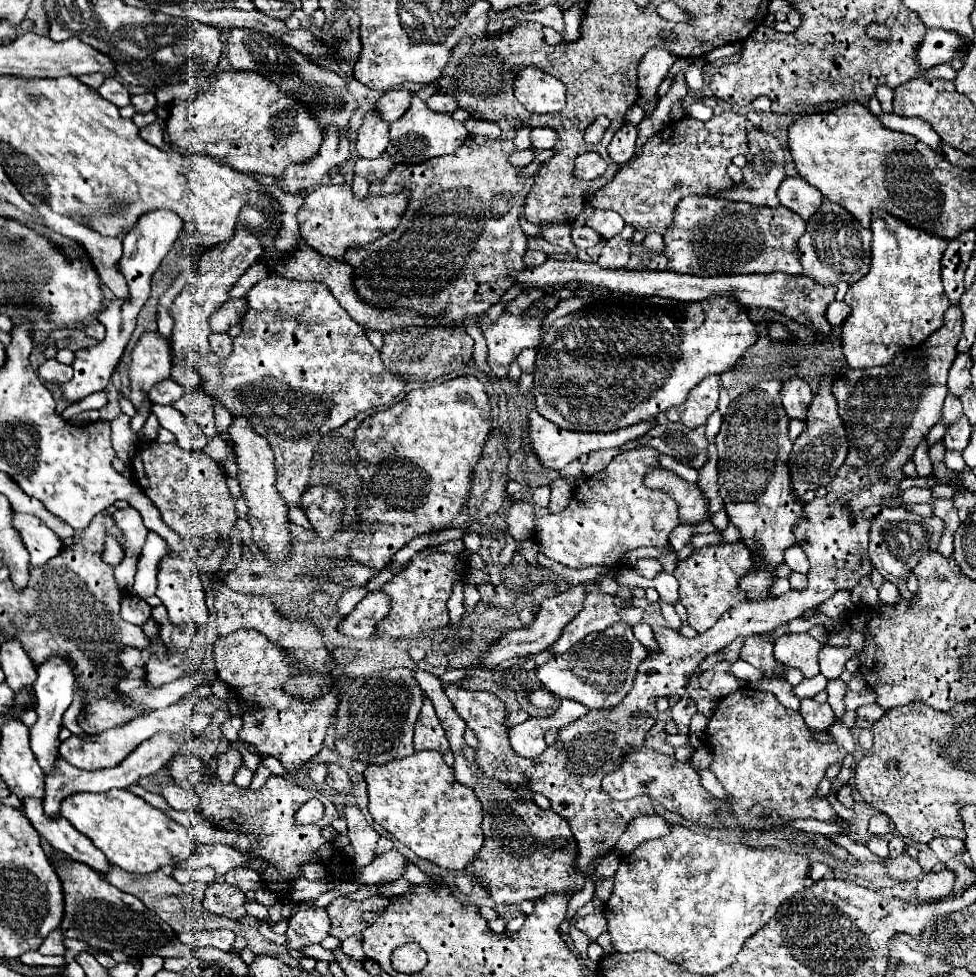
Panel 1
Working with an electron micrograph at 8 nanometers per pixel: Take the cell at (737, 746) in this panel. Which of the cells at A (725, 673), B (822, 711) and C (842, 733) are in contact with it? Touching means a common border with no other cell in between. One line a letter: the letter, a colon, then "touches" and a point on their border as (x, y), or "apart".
A: touches (732, 692)
B: touches (804, 720)
C: touches (842, 746)

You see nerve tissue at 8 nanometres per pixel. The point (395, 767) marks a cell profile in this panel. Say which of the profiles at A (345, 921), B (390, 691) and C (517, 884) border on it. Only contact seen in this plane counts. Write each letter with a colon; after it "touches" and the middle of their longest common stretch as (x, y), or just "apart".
A: apart
B: touches (391, 760)
C: touches (482, 812)

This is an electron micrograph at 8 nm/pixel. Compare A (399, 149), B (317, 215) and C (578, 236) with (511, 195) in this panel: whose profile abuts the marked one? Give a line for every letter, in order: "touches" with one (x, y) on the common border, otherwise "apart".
A: touches (435, 156)
B: touches (398, 223)
C: apart

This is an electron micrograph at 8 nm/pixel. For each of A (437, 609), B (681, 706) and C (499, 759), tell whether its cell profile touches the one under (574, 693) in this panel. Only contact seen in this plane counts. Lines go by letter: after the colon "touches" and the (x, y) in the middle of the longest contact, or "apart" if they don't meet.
A: apart
B: apart
C: touches (628, 691)

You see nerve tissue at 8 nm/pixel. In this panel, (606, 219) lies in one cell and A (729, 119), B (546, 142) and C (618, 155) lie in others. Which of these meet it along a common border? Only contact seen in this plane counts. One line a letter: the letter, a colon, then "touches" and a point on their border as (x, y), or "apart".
A: touches (615, 211)
B: apart
C: apart

